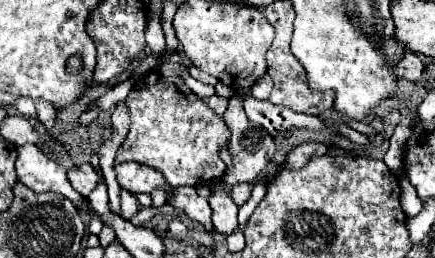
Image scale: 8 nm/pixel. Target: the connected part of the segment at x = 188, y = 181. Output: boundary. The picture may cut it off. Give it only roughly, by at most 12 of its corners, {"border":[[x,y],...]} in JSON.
{"border":[[173,50],[133,88],[119,162],[171,186],[223,178],[231,132],[177,68]]}

